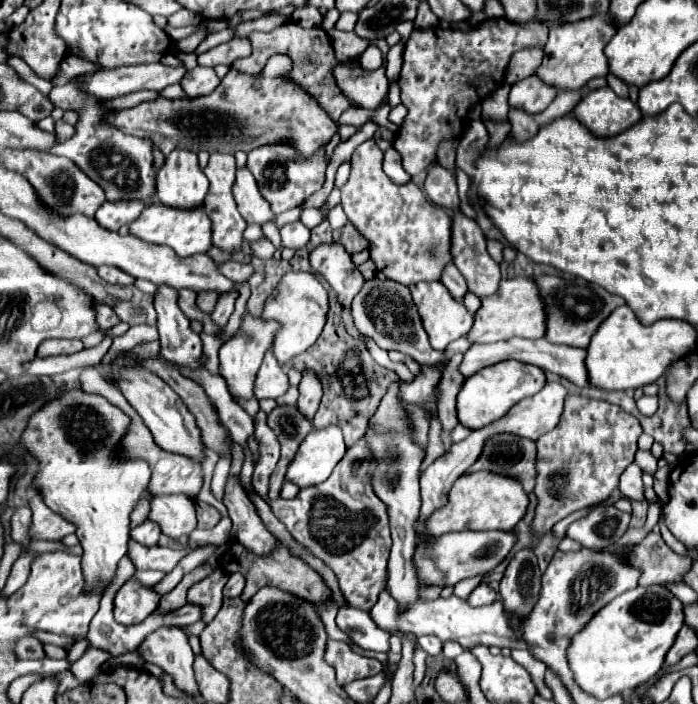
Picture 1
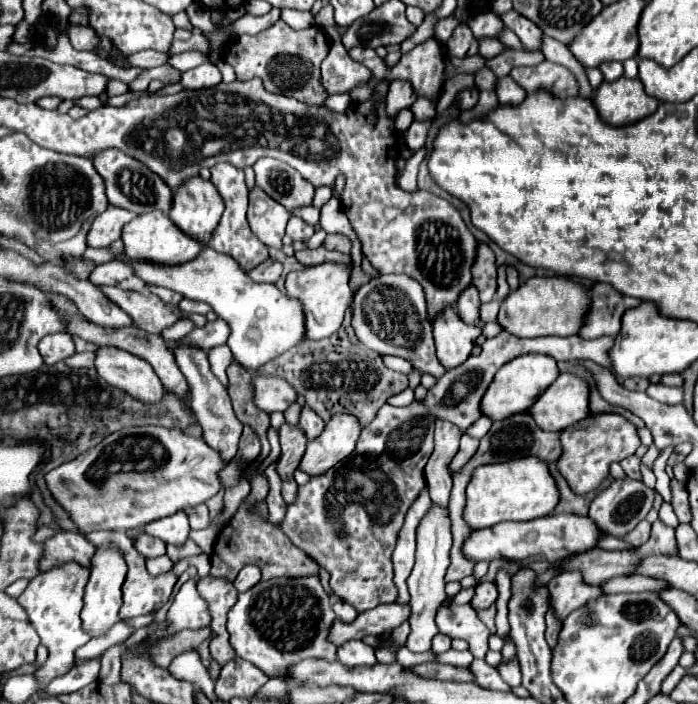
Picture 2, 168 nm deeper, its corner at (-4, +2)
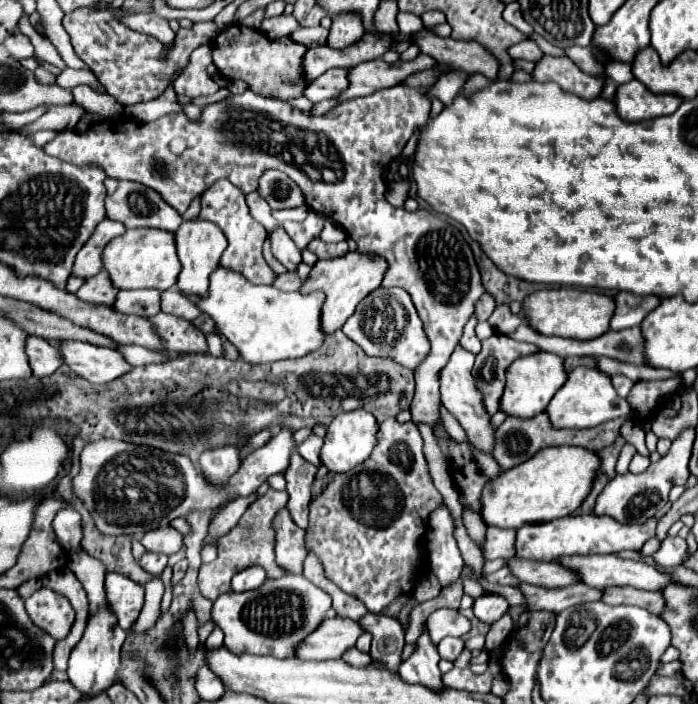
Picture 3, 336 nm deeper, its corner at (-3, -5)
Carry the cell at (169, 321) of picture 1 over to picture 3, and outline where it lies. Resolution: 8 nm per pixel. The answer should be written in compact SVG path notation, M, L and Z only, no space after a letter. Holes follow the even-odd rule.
M234 446L216 448L200 456L200 470L214 486L224 486L228 478L238 470L238 450Z

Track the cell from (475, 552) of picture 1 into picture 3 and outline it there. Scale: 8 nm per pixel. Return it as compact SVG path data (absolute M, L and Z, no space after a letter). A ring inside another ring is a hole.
M564 516L552 520L552 526L548 522L542 524L526 524L518 530L516 540L516 556L530 558L530 560L542 560L552 562L560 556L570 554L616 554L620 550L642 550L644 542L656 536L656 518L646 520L644 524L622 524L608 516Z

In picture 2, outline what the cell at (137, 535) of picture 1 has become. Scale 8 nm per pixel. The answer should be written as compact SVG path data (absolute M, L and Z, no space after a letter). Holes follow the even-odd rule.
M141 533L139 535L135 547L137 547L137 551L143 557L159 557L159 555L165 555L165 543L159 541L159 537L151 537L147 533Z

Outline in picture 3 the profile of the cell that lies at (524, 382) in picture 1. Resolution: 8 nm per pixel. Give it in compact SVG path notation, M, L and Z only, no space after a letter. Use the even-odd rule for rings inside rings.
M536 352L536 356L522 356L518 358L506 372L506 388L504 396L500 400L500 410L508 416L518 418L530 418L538 412L544 412L552 396L562 388L566 382L566 370L564 360L550 352Z

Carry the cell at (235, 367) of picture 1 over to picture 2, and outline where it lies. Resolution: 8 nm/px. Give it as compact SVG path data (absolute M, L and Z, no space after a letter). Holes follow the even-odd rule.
M203 247L203 251L195 259L185 261L183 265L151 265L151 261L135 261L123 251L115 255L115 259L131 265L131 269L135 269L135 273L147 285L167 287L187 299L209 303L213 311L231 327L227 345L233 353L233 361L251 373L303 341L301 303L281 293L273 283L257 283L249 279L239 263L231 259L231 255Z

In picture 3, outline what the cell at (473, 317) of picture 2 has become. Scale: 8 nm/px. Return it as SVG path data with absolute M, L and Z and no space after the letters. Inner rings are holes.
M472 316L470 322L468 322L466 328L464 328L464 334L462 334L462 338L460 338L460 346L462 346L464 350L472 352L472 354L478 354L478 352L480 352L480 340L476 338L474 328L476 328L476 318Z

